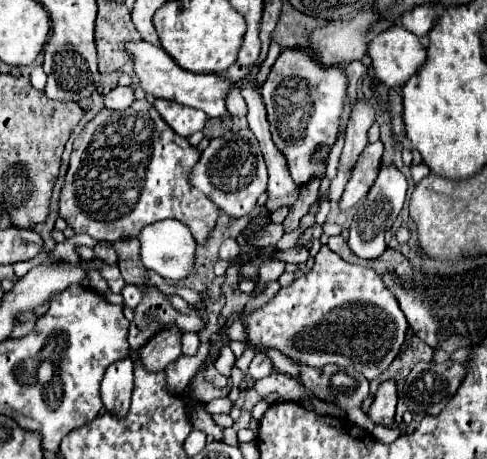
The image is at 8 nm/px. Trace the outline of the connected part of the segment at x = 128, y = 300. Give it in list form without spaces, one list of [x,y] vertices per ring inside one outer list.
[[[127,284],[127,286],[123,288],[121,296],[125,298],[125,306],[129,306],[129,308],[137,308],[137,304],[139,304],[141,298],[143,298],[141,290],[139,290],[135,284]]]

